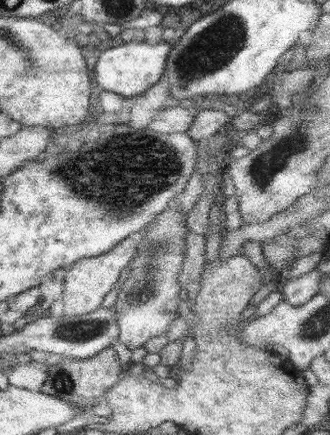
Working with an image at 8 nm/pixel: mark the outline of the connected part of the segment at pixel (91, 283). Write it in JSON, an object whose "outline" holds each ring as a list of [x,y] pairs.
{"outline":[[[124,238],[122,242],[112,248],[106,254],[82,258],[71,264],[66,272],[64,280],[64,291],[62,291],[63,314],[66,316],[80,316],[94,312],[100,308],[104,296],[108,294],[118,278],[120,271],[129,266],[132,258],[137,254],[138,243],[132,238]]]}

